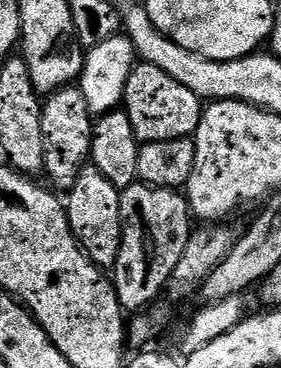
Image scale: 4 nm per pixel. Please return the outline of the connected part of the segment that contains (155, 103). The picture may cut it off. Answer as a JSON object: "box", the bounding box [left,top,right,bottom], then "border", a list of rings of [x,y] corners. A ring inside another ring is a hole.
{"box":[122,62,205,145],"border":[[[139,62],[129,74],[122,107],[126,111],[129,122],[133,122],[133,134],[140,145],[144,145],[149,142],[194,137],[205,104],[197,94],[189,90],[188,86],[181,85],[164,70],[158,69],[155,65]]]}

